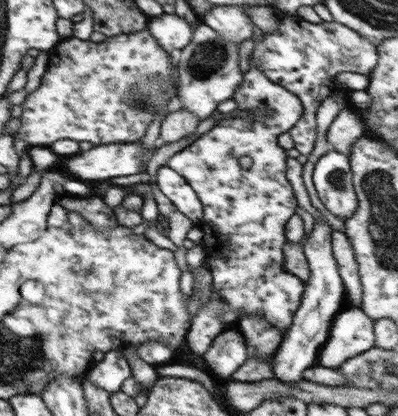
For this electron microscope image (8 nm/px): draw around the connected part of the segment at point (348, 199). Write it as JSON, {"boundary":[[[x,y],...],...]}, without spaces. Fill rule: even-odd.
{"boundary":[[[334,149],[322,155],[313,171],[313,182],[325,208],[345,221],[358,207],[349,157]]]}

